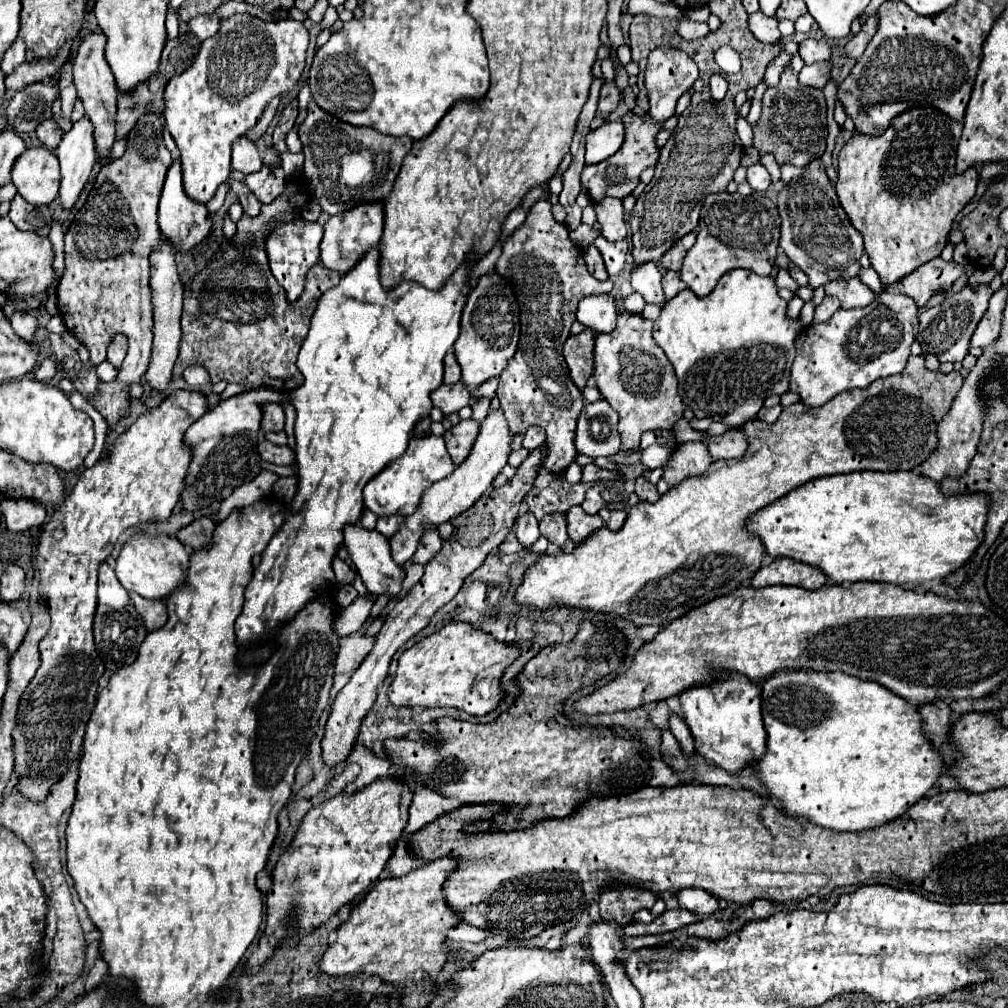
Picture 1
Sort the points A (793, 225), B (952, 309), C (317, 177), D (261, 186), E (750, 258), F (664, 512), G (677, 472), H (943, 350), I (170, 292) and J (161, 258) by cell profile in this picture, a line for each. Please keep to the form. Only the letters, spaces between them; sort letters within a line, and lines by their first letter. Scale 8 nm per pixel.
A
B H
C
D
E
F
G
I J

